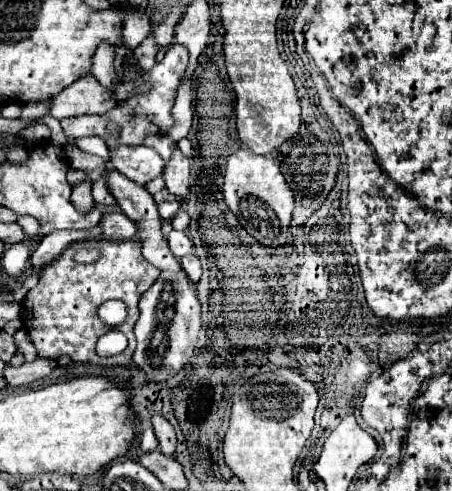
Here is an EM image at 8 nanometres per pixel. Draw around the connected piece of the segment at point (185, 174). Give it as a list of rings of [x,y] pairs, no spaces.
[[[175,149],[171,161],[165,165],[163,177],[165,177],[169,193],[173,193],[177,197],[187,197],[189,195],[189,189],[191,189],[189,159],[179,149]]]

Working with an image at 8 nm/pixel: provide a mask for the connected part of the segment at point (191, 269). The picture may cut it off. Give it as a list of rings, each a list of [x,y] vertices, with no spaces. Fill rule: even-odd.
[[[185,255],[185,257],[181,257],[181,265],[183,265],[185,273],[189,275],[189,279],[191,279],[193,283],[197,283],[199,277],[201,277],[201,261],[199,261],[199,257],[195,257],[195,255]]]

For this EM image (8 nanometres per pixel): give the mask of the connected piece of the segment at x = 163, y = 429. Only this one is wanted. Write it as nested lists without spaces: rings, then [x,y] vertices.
[[[161,413],[153,415],[153,417],[151,417],[151,423],[153,423],[153,427],[155,427],[155,435],[157,435],[157,439],[159,439],[159,449],[161,449],[161,453],[167,455],[167,457],[171,457],[173,451],[175,451],[175,445],[177,445],[175,431],[173,431],[171,423],[169,423]]]

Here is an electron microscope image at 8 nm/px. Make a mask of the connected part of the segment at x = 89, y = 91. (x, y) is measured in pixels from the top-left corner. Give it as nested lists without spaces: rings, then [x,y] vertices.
[[[85,75],[51,99],[49,115],[53,115],[55,119],[63,119],[67,115],[79,115],[83,111],[105,115],[115,103],[117,97],[113,91],[103,87],[93,75]]]

